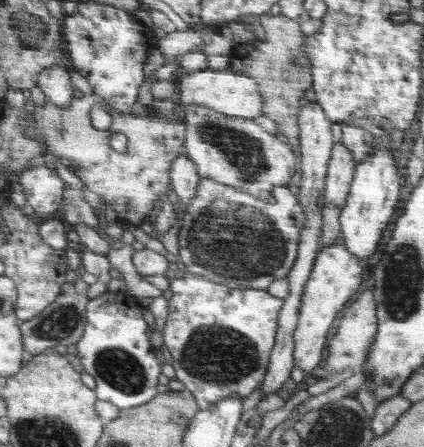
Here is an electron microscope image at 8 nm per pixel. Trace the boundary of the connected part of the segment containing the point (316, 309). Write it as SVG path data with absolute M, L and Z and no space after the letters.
M340 238L318 251L318 260L314 263L307 285L304 286L302 305L299 309L299 323L294 333L295 366L302 369L304 373L311 373L318 367L318 361L322 361L322 351L328 341L326 335L334 319L360 287L362 283L360 262L355 255L352 255L352 252L347 250L346 244Z

